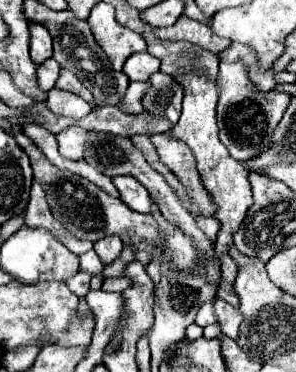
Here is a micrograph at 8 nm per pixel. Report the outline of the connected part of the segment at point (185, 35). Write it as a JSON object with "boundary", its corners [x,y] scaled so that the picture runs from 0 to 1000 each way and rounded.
{"boundary":[[[611,43],[571,75],[530,75],[524,97],[544,108],[632,108],[720,145],[740,145],[780,124],[780,108],[733,97],[699,65],[686,65],[672,54],[645,54],[632,43]]]}

